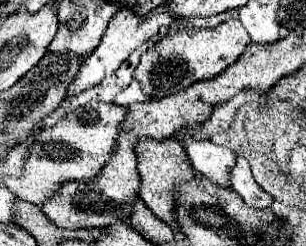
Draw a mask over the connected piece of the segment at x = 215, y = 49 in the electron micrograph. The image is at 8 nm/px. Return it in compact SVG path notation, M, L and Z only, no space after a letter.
M229 19L213 29L179 29L177 33L159 41L153 49L147 49L141 57L141 63L135 69L135 79L141 83L141 89L151 99L167 97L175 91L183 91L185 87L213 79L215 75L223 73L231 63L237 61L241 51L245 51L249 43L249 35L245 27L237 19Z

